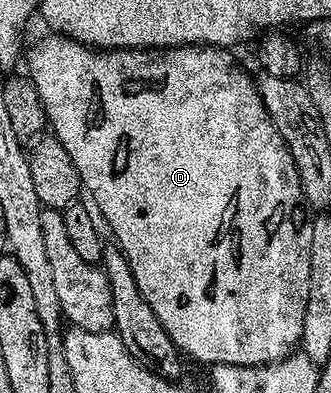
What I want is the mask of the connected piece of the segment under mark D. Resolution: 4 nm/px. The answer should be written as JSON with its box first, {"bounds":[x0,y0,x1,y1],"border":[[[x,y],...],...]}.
{"bounds":[24,32,312,368],"border":[[[50,32],[47,35],[47,38],[40,39],[31,50],[29,47],[25,51],[24,66],[26,62],[27,68],[30,69],[28,77],[33,82],[36,92],[44,104],[46,121],[53,137],[58,138],[60,144],[64,144],[64,152],[68,152],[68,156],[72,156],[72,164],[76,164],[76,172],[82,181],[82,190],[85,193],[90,193],[91,200],[98,205],[99,211],[97,210],[97,213],[100,215],[100,218],[100,213],[102,213],[103,220],[110,225],[110,230],[114,233],[115,238],[113,238],[113,241],[128,260],[128,264],[132,268],[132,276],[136,276],[136,288],[140,288],[140,296],[144,296],[148,308],[152,308],[152,312],[156,312],[156,320],[160,320],[164,332],[168,332],[168,336],[172,336],[172,340],[177,344],[179,351],[187,359],[195,358],[196,361],[203,362],[206,368],[213,368],[215,366],[269,366],[281,359],[290,357],[291,354],[299,349],[302,333],[304,332],[304,312],[308,304],[310,249],[312,248],[311,219],[309,217],[306,218],[308,210],[304,205],[300,176],[298,175],[296,164],[292,160],[292,152],[288,152],[288,144],[284,144],[284,136],[280,136],[280,132],[274,127],[268,112],[264,108],[262,97],[258,91],[257,81],[253,77],[250,79],[246,75],[244,67],[237,66],[234,63],[234,58],[230,55],[233,53],[229,49],[213,44],[187,44],[185,46],[167,46],[165,48],[91,48],[57,32]]]}

